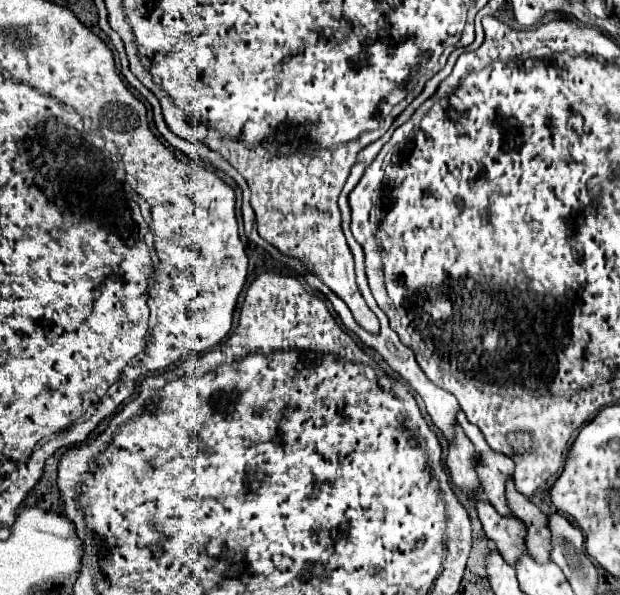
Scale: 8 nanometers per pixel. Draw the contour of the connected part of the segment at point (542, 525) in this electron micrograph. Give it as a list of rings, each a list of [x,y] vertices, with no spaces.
[[[510,478],[506,484],[508,508],[524,522],[526,526],[526,548],[532,552],[532,558],[538,562],[550,560],[550,530],[546,526],[546,514],[536,508],[524,494],[520,494]]]

